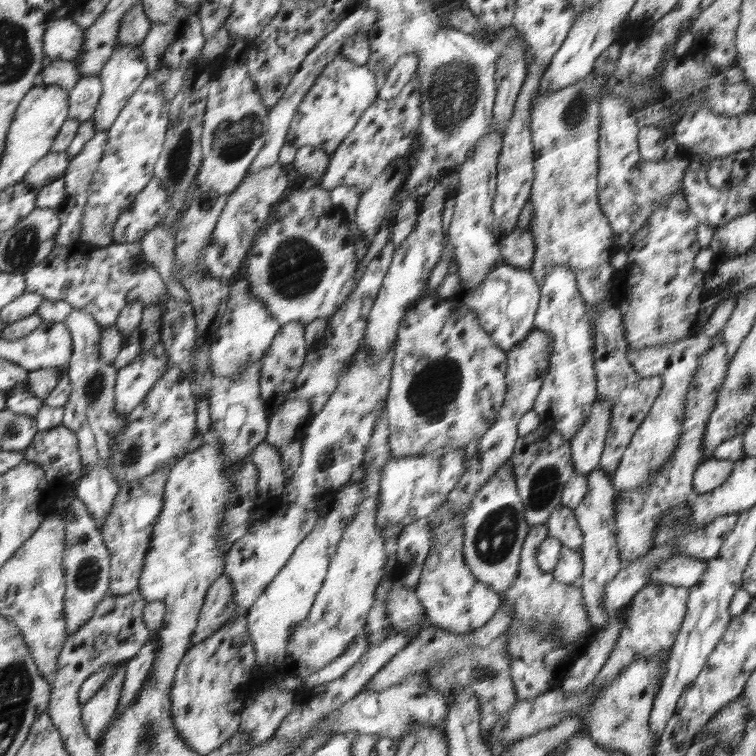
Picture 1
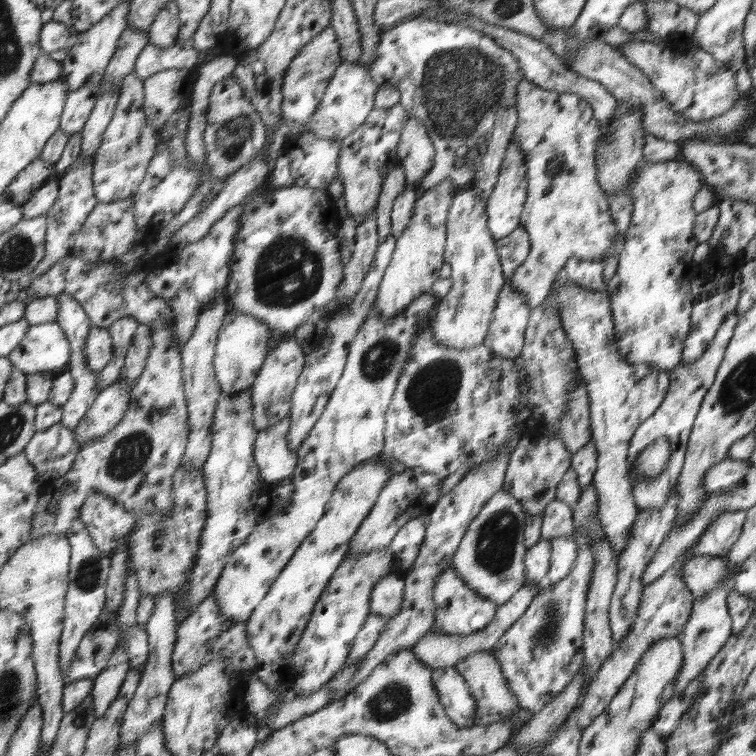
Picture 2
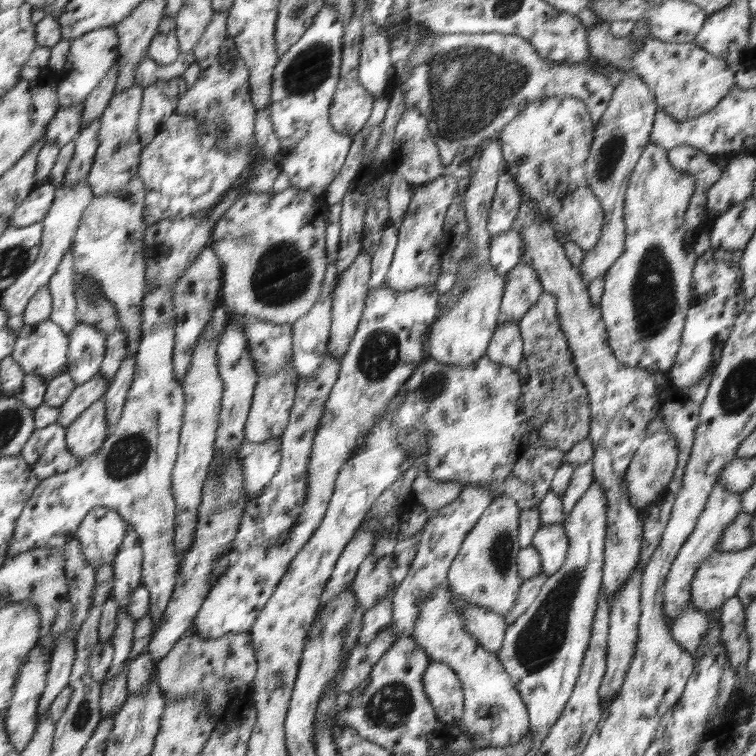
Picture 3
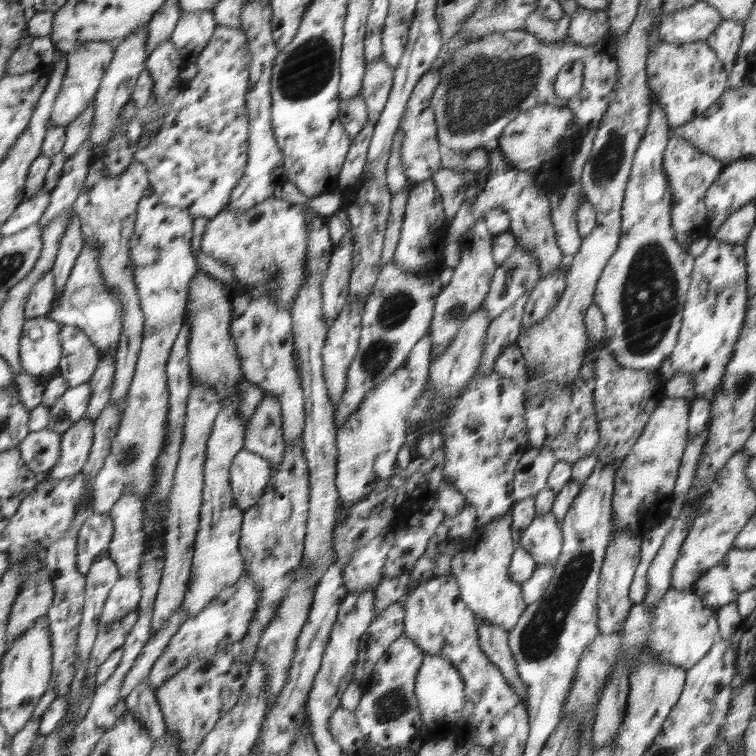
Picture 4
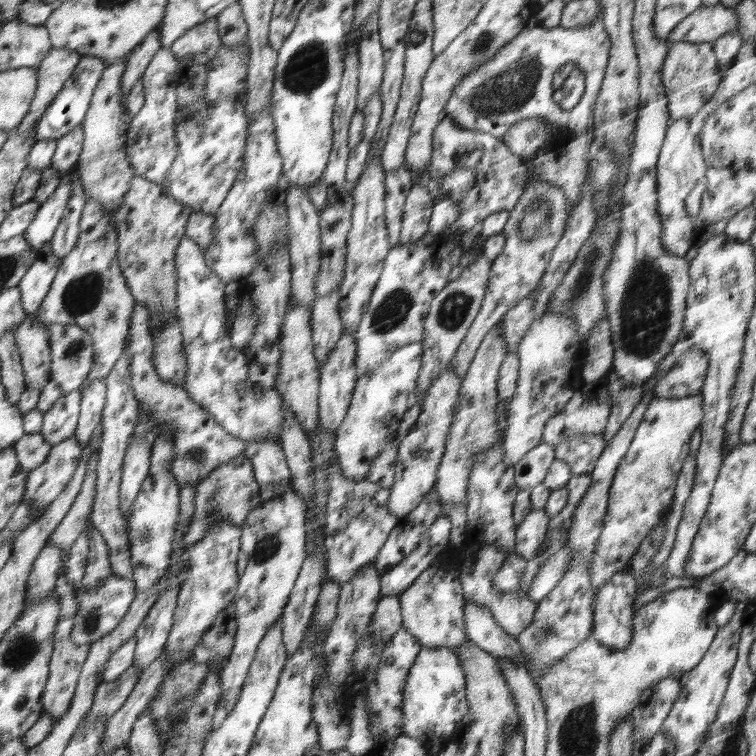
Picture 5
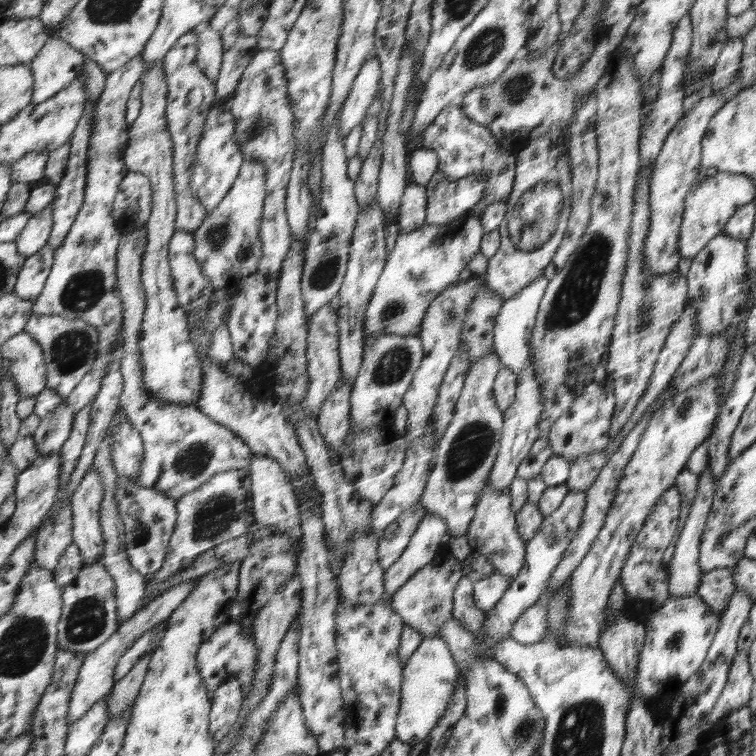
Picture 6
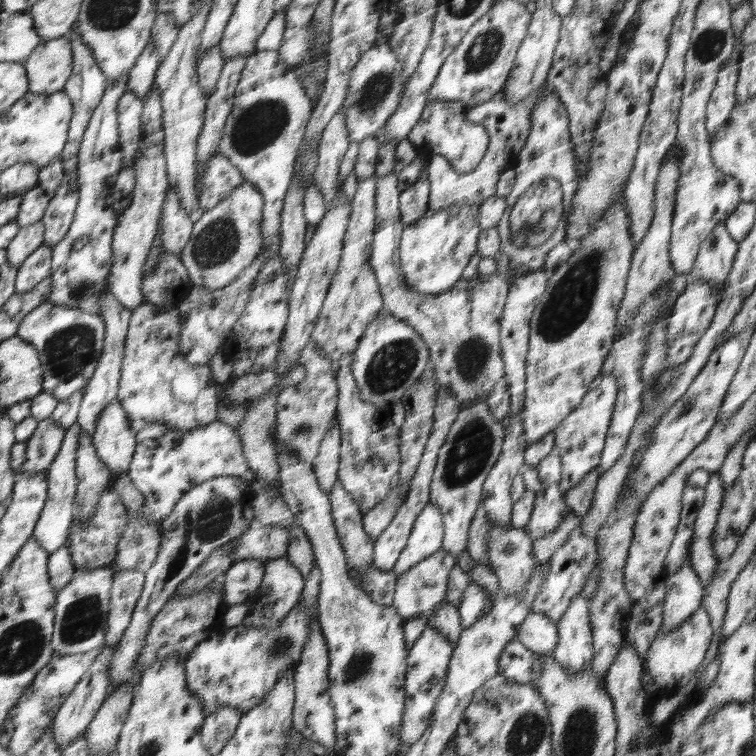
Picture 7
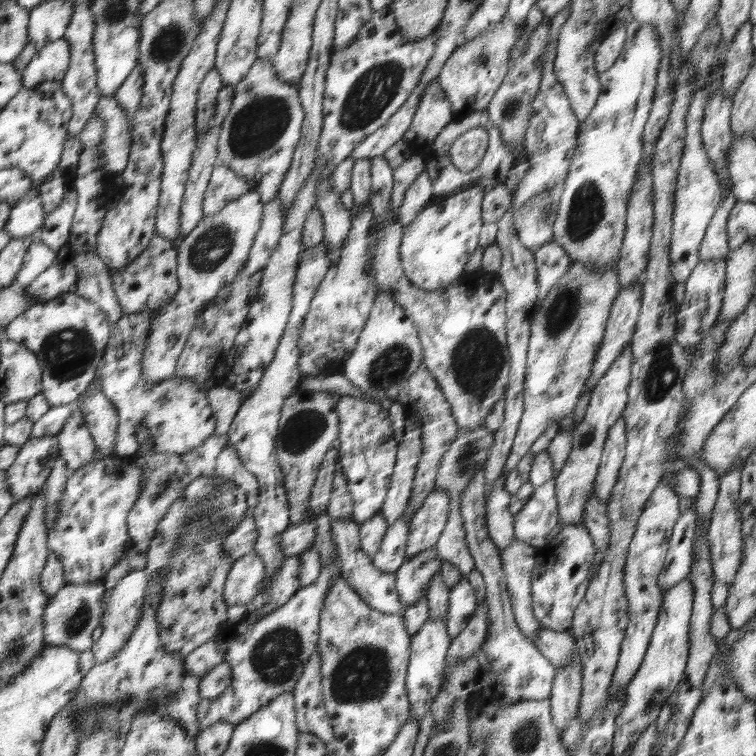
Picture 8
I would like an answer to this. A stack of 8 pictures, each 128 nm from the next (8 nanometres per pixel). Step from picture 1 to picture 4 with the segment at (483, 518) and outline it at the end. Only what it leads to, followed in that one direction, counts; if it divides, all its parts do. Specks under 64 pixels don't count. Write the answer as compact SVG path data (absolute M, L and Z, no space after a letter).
M513 507L504 516L497 516L480 530L474 528L474 535L464 540L460 552L453 556L450 574L458 582L461 600L479 620L488 620L510 632L517 627L518 620L528 607L521 594L521 585L511 580L513 552L517 540L513 538Z

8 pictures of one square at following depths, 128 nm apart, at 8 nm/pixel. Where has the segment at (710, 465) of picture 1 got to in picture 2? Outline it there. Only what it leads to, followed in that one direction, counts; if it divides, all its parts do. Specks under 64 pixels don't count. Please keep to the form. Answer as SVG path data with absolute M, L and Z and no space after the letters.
M726 457L705 474L703 484L706 492L708 494L730 492L730 489L735 488L745 478L750 467L751 462L748 459L739 461Z

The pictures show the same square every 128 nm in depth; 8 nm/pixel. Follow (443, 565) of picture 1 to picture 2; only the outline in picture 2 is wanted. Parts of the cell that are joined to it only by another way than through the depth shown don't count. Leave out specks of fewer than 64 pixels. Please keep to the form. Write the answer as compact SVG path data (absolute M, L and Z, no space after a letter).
M450 564L448 569L436 579L434 583L434 626L436 631L448 635L470 635L482 631L494 619L498 606L492 600L476 595L474 591L466 587L466 583L456 575L454 566Z

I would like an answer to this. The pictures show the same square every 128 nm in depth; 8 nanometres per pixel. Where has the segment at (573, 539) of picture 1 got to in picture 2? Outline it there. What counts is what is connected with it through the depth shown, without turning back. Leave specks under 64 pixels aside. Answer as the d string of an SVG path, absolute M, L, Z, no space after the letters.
M554 499L541 514L541 536L546 540L570 537L575 528L572 506L561 500Z

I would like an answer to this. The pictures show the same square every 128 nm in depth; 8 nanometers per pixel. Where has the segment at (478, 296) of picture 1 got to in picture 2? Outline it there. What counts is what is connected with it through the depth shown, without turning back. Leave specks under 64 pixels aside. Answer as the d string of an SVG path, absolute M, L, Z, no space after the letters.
M506 278L494 307L493 322L482 343L498 353L498 356L518 360L525 348L525 332L531 314L532 308L528 305L525 293L517 292L512 280Z

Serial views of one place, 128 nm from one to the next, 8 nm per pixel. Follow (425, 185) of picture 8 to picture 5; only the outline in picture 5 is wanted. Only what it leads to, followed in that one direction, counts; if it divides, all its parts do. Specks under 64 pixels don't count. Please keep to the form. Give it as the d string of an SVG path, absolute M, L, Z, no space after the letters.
M414 185L405 198L399 236L400 243L403 245L413 245L422 236L428 234L432 207L432 197L427 188Z

